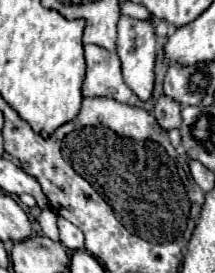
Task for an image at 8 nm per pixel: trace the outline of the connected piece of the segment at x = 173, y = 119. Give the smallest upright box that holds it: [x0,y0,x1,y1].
[154,96,182,130]

